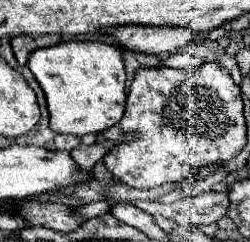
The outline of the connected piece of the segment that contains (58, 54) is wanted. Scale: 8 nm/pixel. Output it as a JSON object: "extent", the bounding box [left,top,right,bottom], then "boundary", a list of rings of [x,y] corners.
{"extent":[29,41,125,133],"boundary":[[[69,41],[31,53],[29,69],[47,97],[51,129],[55,133],[103,133],[117,125],[125,113],[125,63],[117,45],[101,41]]]}

